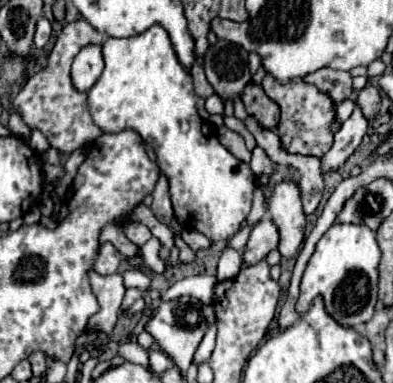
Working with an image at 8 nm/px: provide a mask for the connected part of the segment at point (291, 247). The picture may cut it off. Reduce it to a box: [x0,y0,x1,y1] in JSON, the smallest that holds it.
[269,183,307,259]

